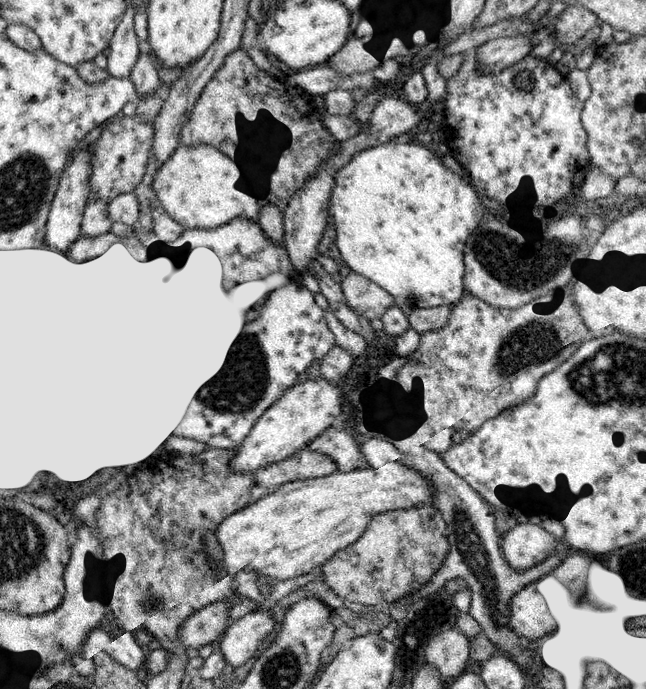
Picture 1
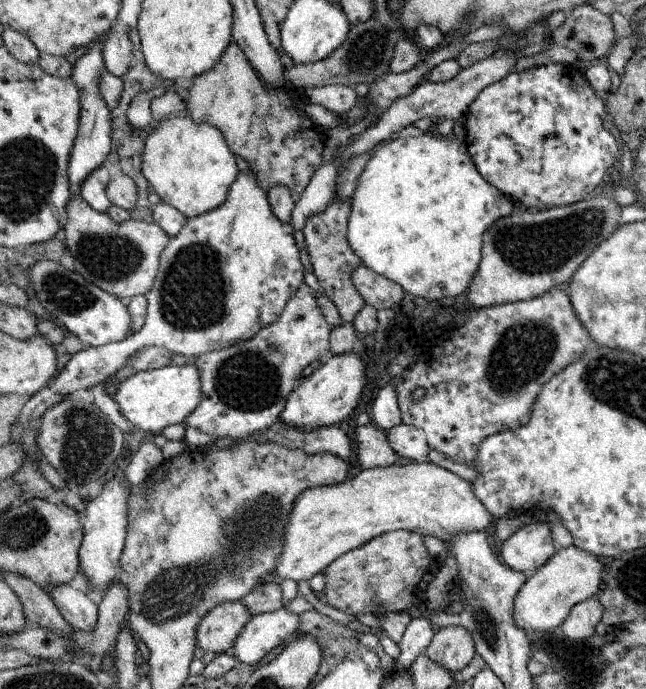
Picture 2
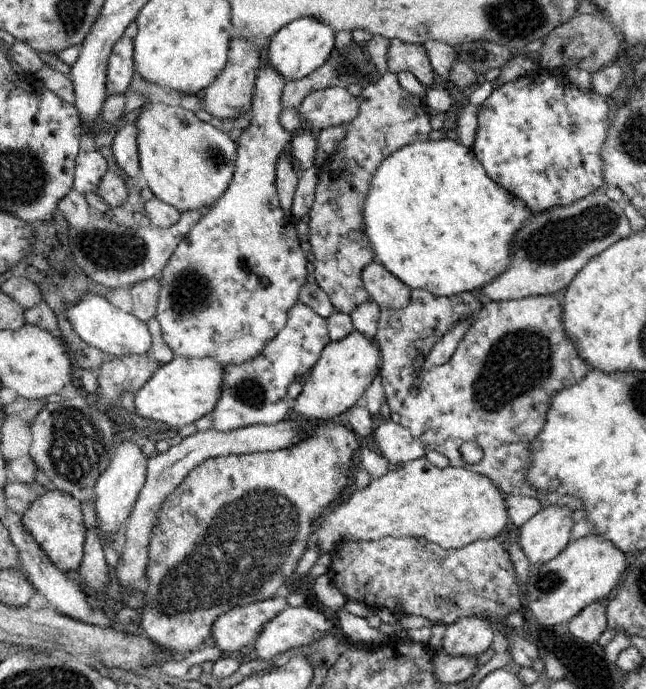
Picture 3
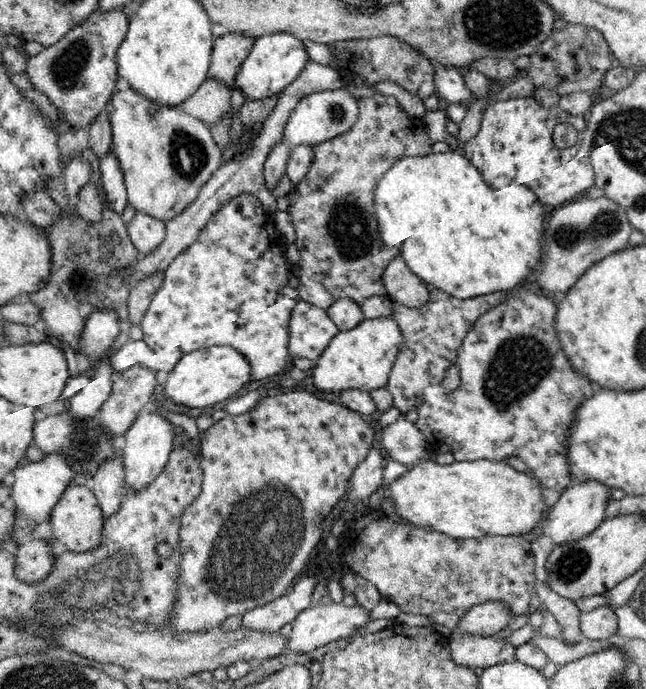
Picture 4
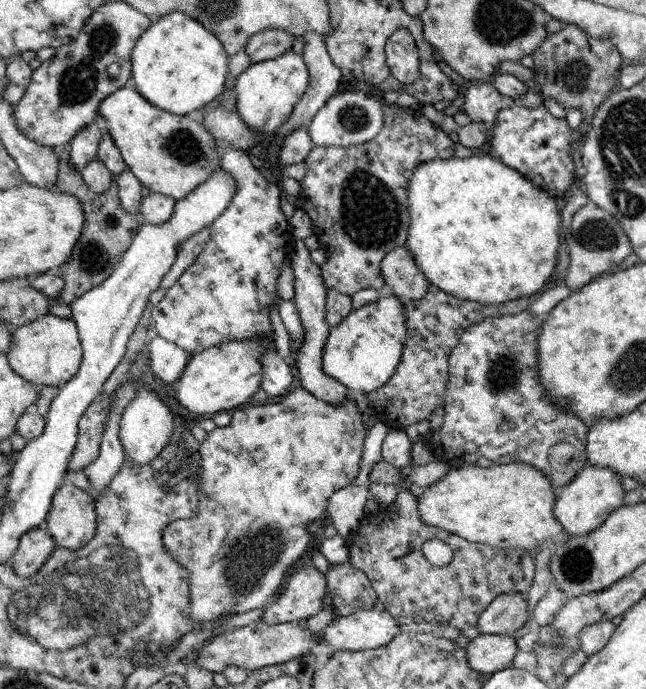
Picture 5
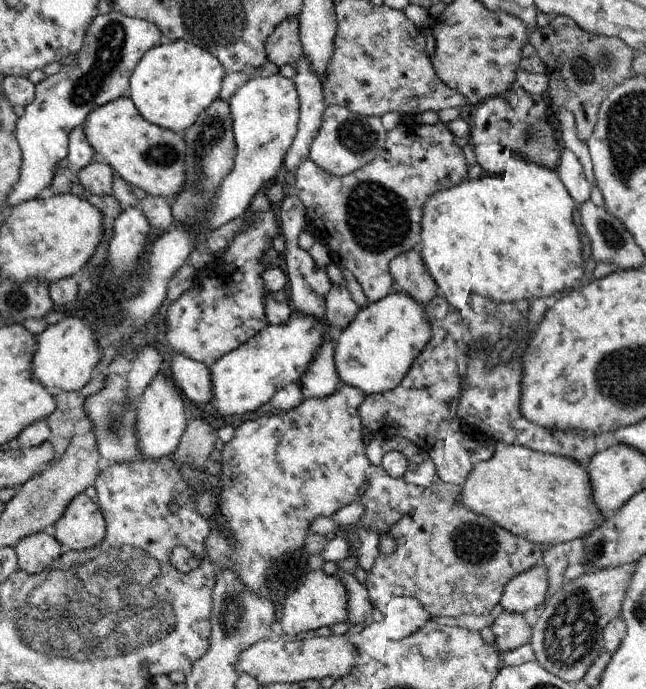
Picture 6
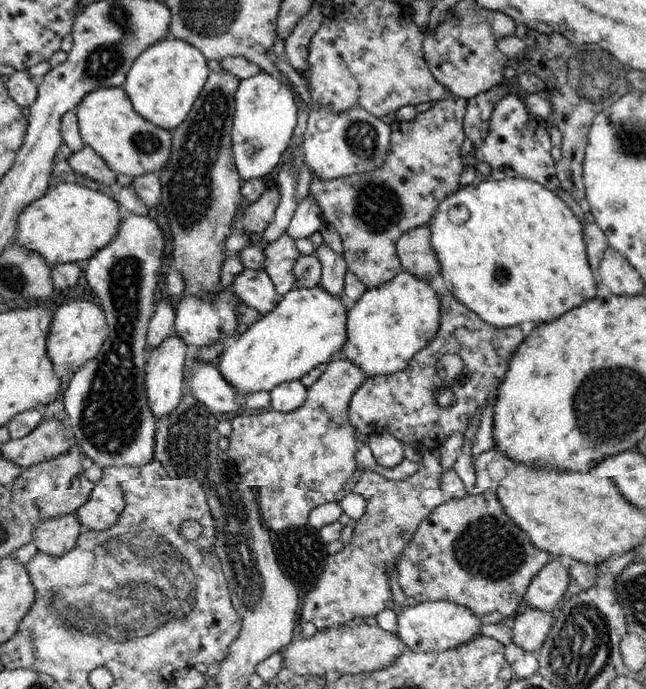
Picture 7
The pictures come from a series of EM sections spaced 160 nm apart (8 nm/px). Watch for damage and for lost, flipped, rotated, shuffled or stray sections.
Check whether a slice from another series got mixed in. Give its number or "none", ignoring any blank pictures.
none

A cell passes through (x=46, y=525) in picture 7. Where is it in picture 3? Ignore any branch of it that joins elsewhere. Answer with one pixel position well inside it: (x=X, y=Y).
(x=14, y=589)

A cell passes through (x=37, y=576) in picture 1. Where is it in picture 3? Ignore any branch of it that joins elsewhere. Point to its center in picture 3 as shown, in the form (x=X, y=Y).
(x=56, y=521)

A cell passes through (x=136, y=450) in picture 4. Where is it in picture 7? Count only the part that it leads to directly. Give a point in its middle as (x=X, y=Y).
(x=165, y=365)

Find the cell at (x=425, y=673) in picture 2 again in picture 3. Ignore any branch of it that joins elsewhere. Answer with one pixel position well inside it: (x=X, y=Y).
(x=449, y=669)

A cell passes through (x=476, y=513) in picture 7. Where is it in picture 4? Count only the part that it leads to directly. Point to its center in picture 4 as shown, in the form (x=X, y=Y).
(x=426, y=572)

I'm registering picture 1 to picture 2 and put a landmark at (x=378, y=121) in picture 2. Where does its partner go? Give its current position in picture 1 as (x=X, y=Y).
(x=370, y=132)

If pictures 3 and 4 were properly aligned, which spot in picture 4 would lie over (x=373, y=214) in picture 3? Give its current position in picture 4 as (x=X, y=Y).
(x=361, y=225)

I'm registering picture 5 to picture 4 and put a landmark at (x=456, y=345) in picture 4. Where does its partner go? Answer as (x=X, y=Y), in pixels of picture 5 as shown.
(x=447, y=346)

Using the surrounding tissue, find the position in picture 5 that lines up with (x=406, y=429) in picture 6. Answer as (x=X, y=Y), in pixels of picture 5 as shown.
(x=409, y=418)

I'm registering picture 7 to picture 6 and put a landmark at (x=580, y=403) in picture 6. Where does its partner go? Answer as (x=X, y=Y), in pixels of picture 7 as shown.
(x=565, y=415)

